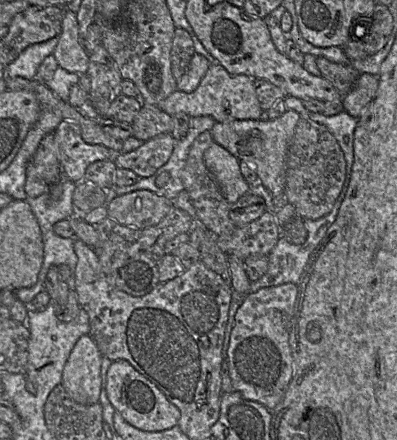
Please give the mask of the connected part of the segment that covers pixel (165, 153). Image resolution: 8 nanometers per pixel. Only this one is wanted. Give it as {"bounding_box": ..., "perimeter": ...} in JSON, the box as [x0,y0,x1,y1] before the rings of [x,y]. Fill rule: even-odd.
{"bounding_box":[113,133,175,178],"perimeter":[[[171,133],[160,134],[144,141],[135,150],[126,153],[114,153],[113,161],[117,168],[130,169],[139,178],[147,178],[169,160],[175,141]]]}

